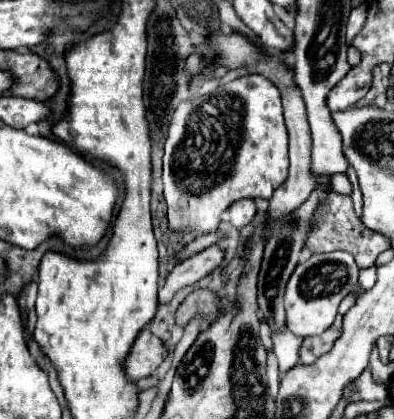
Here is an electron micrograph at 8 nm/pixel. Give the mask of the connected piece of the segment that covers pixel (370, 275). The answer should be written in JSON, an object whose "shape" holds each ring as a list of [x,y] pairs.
{"shape":[[[372,266],[368,269],[360,270],[358,282],[363,290],[371,289],[377,280],[377,267]]]}

